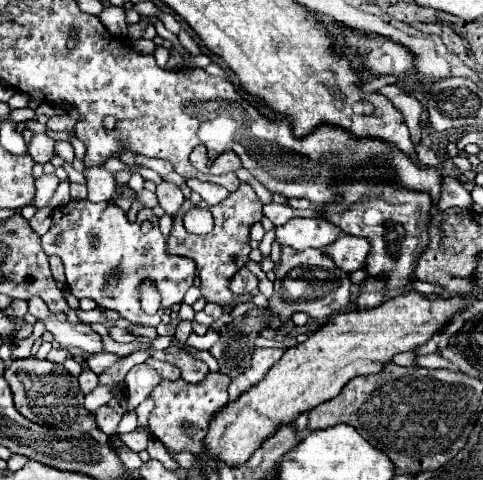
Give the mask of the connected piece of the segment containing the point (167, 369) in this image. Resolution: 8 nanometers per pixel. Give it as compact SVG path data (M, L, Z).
M148 358L146 364L152 366L152 368L154 368L162 378L166 378L166 380L178 380L178 378L180 378L180 370L176 370L176 366L172 366L172 364L168 364L168 362L158 362L158 360L154 360L154 358Z

